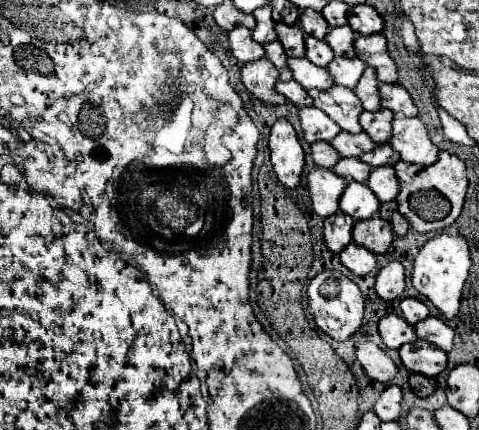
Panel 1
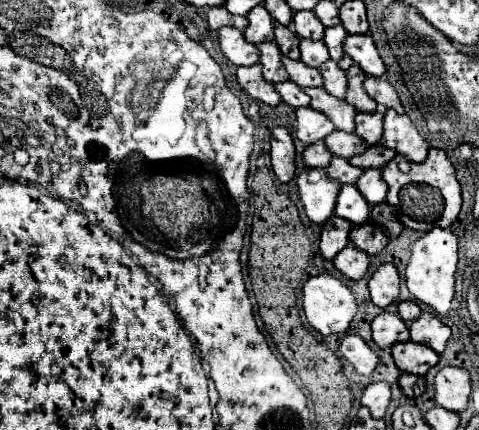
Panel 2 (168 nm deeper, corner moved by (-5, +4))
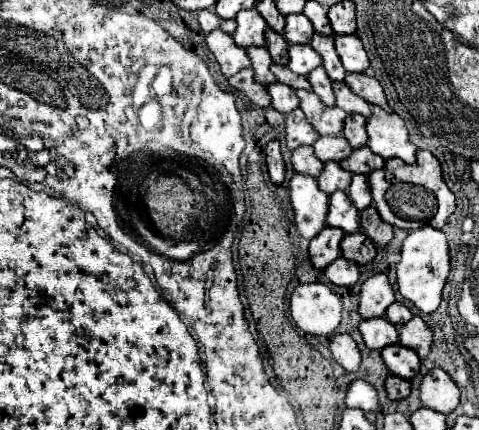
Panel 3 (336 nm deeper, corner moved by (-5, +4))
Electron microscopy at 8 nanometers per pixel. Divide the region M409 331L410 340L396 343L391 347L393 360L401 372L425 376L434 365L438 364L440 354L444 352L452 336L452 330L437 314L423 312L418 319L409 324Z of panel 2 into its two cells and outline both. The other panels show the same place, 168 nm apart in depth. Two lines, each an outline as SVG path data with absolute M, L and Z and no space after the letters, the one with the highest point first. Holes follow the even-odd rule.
M423 312L418 319L409 324L410 340L428 345L434 352L441 354L452 336L450 327L439 319L435 313Z
M411 340L396 343L391 348L393 360L403 373L425 376L440 359L440 354L428 345Z

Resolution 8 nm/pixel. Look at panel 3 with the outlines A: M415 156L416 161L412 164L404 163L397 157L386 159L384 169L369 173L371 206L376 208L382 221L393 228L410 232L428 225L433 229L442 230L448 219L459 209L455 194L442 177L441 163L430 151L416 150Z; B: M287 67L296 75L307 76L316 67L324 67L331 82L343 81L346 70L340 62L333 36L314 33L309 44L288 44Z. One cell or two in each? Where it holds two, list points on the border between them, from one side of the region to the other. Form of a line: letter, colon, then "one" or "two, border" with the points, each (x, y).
A: one
B: two, border (309, 43), (309, 46), (320, 58), (321, 66)

